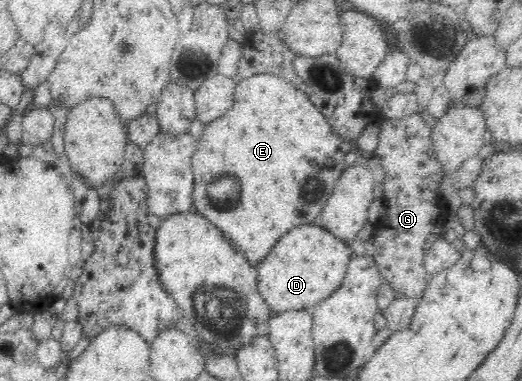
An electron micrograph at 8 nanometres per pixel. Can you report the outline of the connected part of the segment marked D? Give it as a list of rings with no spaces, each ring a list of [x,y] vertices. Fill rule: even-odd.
[[[296,227],[286,237],[278,239],[264,261],[254,266],[258,267],[258,291],[268,307],[278,313],[312,307],[330,297],[342,285],[346,265],[354,257],[352,253],[354,249],[350,249],[346,241],[334,237],[334,234],[322,227]]]

